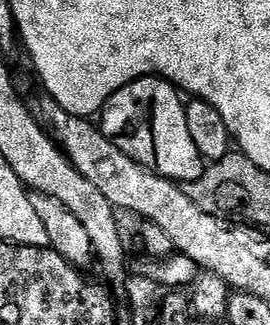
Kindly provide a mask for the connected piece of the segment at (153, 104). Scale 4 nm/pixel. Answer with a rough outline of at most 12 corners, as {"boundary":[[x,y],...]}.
{"boundary":[[159,77],[108,98],[104,135],[177,185],[206,160],[181,92]]}

